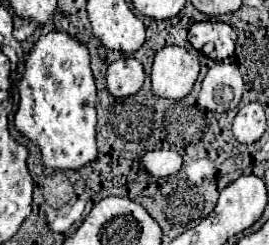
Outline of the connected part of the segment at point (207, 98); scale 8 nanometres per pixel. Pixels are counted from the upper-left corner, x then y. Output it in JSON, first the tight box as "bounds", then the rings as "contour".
{"bounds":[199,62,243,112],"contour":[[[217,62],[201,82],[199,106],[213,112],[237,108],[243,94],[243,78],[235,64]]]}

